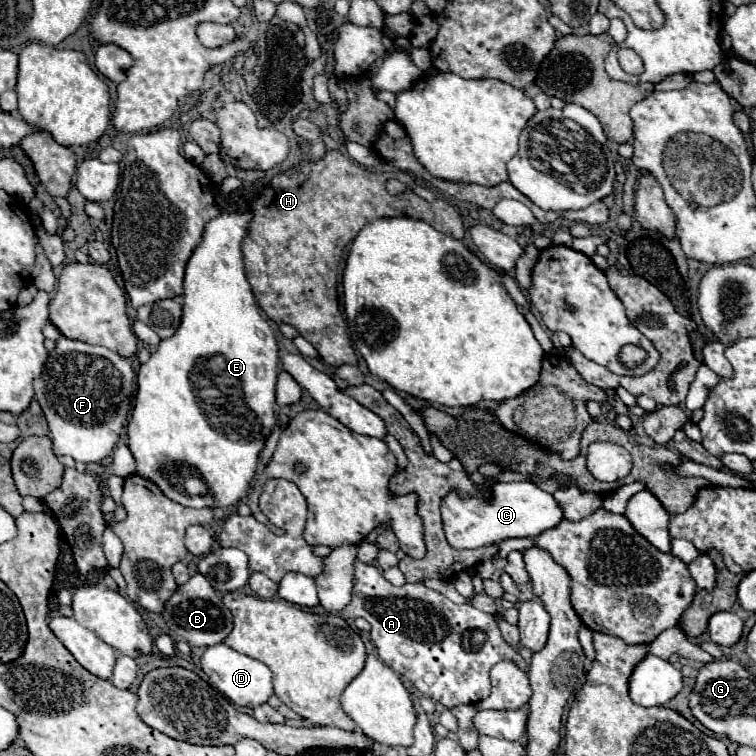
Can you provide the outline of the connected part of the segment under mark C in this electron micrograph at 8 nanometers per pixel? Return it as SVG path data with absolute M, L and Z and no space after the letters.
M495 483L491 495L479 493L469 499L459 499L457 493L449 493L441 505L443 529L447 541L455 549L477 549L489 543L499 543L509 537L537 537L547 529L553 529L563 519L563 507L555 497L535 483Z

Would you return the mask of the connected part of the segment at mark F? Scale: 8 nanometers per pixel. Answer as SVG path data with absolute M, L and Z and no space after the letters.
M61 337L57 341L55 351L49 353L49 359L43 367L43 375L33 383L35 401L41 405L47 423L49 423L49 437L53 441L53 451L57 455L69 455L79 463L99 463L107 455L111 455L125 419L131 409L131 393L133 393L133 367L131 363L99 345L87 345L83 341L73 341Z

